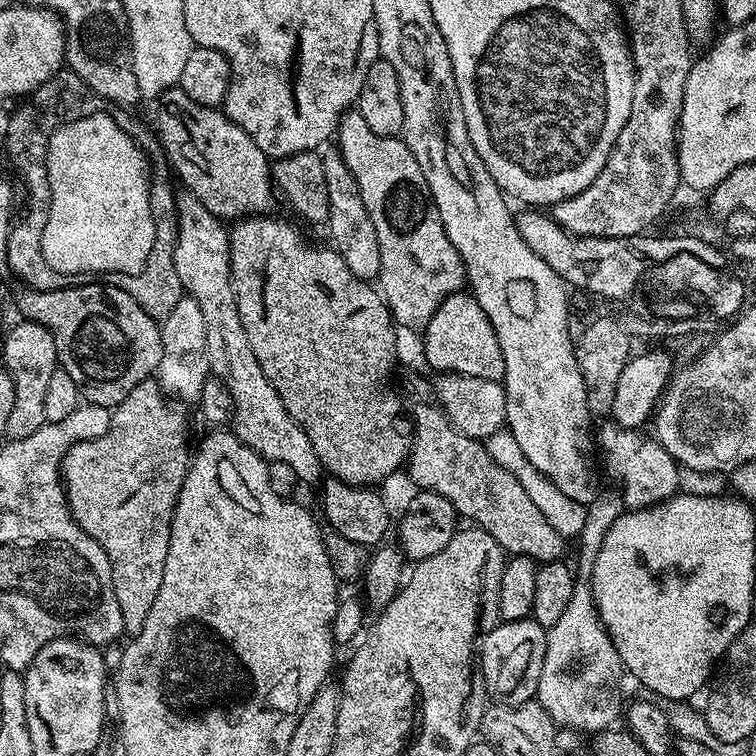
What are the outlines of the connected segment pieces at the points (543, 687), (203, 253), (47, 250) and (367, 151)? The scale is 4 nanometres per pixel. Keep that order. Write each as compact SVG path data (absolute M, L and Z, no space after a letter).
M600 494L587 505L586 523L576 537L576 564L574 563L575 580L571 591L570 602L566 610L560 615L558 622L547 629L546 658L542 658L542 678L538 678L538 690L534 697L535 703L550 714L550 718L560 728L572 728L581 734L595 734L613 727L616 719L621 719L622 704L620 708L620 672L622 676L622 661L614 642L604 629L600 615L594 602L591 578L594 574L594 563L597 562L598 552L606 532L614 524L620 513L623 512L623 500L619 495Z
M184 190L176 197L176 228L174 268L183 291L192 296L202 310L211 375L224 385L232 399L231 431L265 460L289 465L300 482L319 485L322 469L318 454L314 454L314 446L310 446L310 438L306 438L300 424L290 418L286 406L282 406L282 398L278 398L278 390L270 386L266 374L262 374L262 366L258 366L258 358L254 358L254 350L250 350L250 342L246 342L246 330L242 330L232 289L229 229L225 221L210 214L192 192Z
M97 110L88 117L82 117L78 121L70 121L64 124L55 132L48 143L48 181L50 182L50 202L48 203L48 217L42 230L40 248L42 258L46 264L60 272L62 275L86 274L114 274L138 275L145 266L147 259L150 258L150 250L154 246L154 214L150 210L150 164L146 159L145 153L141 151L139 143L136 143L132 136L112 116L103 116L103 111Z
M358 110L345 111L334 133L335 143L341 158L350 168L358 190L362 190L362 202L366 202L366 214L370 214L370 222L374 222L374 234L378 234L378 250L380 251L380 274L378 288L388 309L392 312L393 321L401 329L423 329L430 322L434 310L442 306L446 298L461 291L465 287L466 277L464 263L454 250L450 238L446 238L446 230L442 226L442 218L438 214L438 206L432 201L430 190L426 186L426 178L422 174L422 166L414 158L414 154L404 145L403 139L395 136L379 136L366 126L366 118Z

